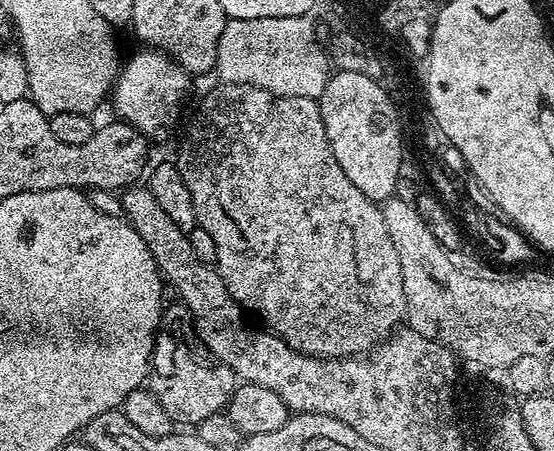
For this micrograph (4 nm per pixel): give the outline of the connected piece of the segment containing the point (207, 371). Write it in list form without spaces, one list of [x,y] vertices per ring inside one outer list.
[[[165,308],[152,347],[150,388],[158,403],[166,407],[166,415],[170,415],[177,426],[198,426],[202,419],[221,412],[227,406],[237,384],[235,371],[214,356],[206,343],[202,343],[187,309]]]

